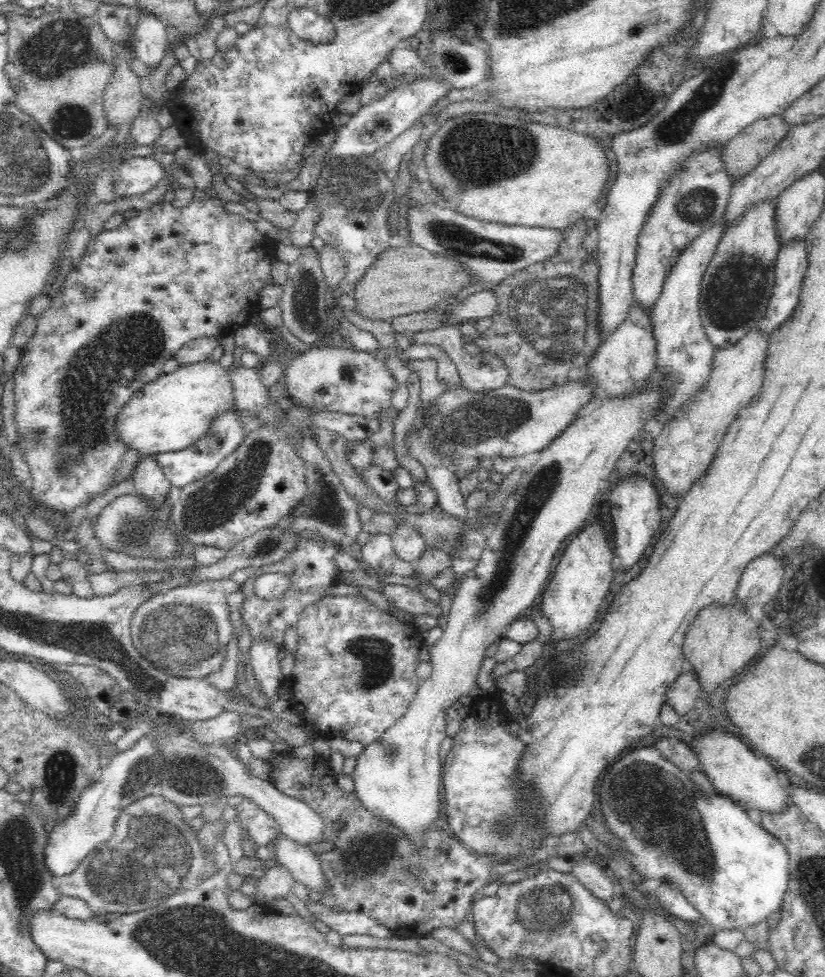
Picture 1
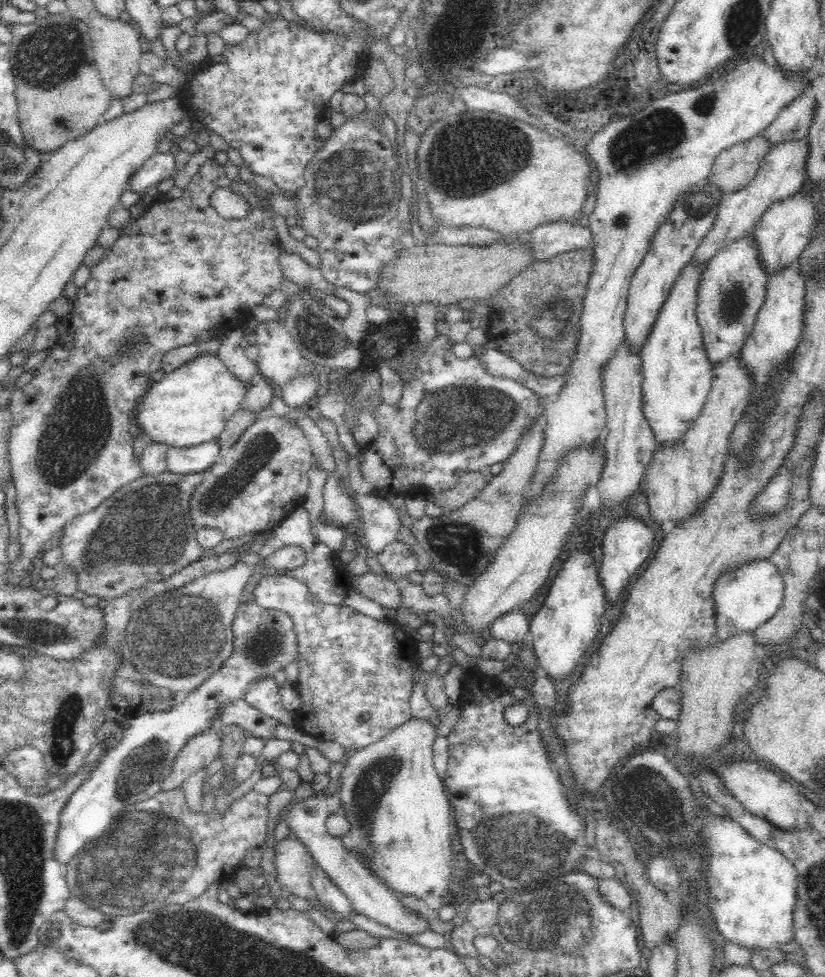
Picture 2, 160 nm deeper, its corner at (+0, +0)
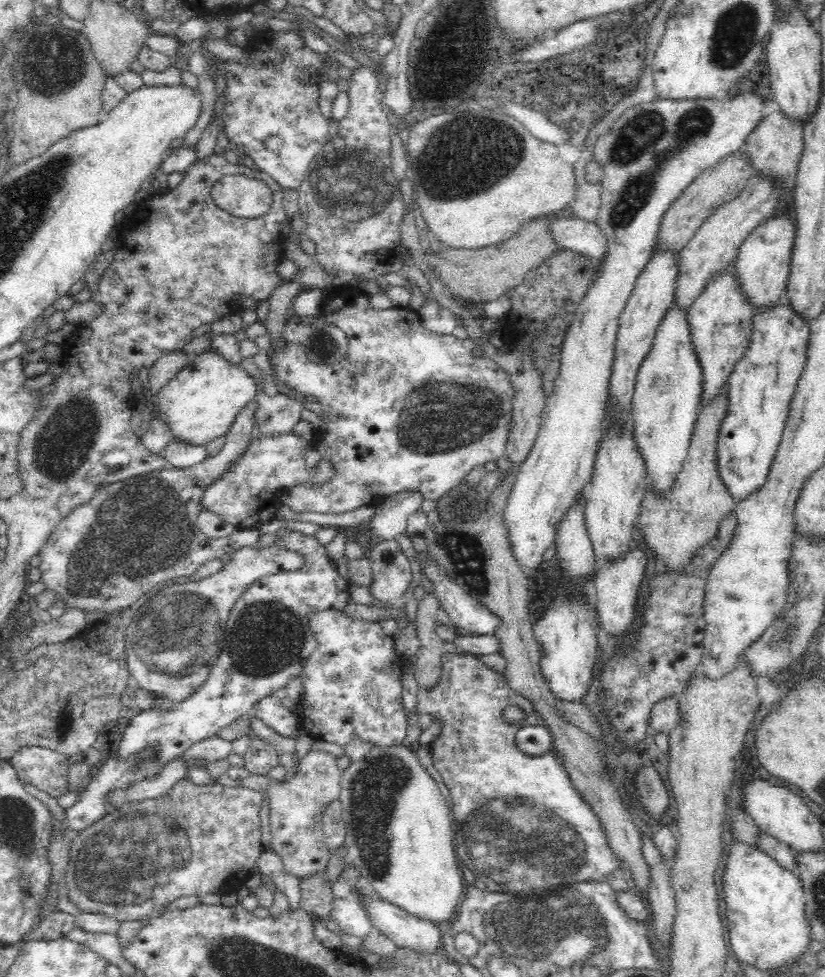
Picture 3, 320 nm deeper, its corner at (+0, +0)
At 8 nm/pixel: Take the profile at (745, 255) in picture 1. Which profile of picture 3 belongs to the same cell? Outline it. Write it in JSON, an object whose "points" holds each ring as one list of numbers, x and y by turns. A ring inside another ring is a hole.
{"points":[[732,264,723,273,715,276,715,279,708,281,704,287,703,293,695,300,695,303,687,310,687,322,690,327,690,341,694,347,694,353,698,363,700,363,700,370,702,371,702,392,700,394,700,410,707,407,716,396,723,393,726,389,729,376,734,370,736,363,742,358,744,352,751,339,751,332,753,326,754,309,748,301,744,300,744,295,734,279,734,271,732,271]]}

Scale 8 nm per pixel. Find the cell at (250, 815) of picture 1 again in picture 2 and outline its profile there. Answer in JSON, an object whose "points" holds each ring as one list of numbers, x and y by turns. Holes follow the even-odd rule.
{"points":[[178,787,169,791,158,791,154,796,140,801,139,803,128,804,127,807,122,808,109,824,108,830,104,832,100,838,90,840,89,844,82,844,76,854,70,858,66,864,67,872,66,879,69,890,72,896,84,901,89,907,94,907,98,912,104,913,111,920,119,916,132,916,137,910,157,910,161,906,168,906,169,904,184,904,189,900,200,896,210,885,220,882,228,882,234,880,236,872,244,866,244,857,246,853,252,849,257,848,258,844,268,836,268,795,260,793,255,789,251,789,241,798,232,802,227,802,224,811,212,808,212,812,204,812,203,810,193,811,186,803,184,791,182,787]]}

